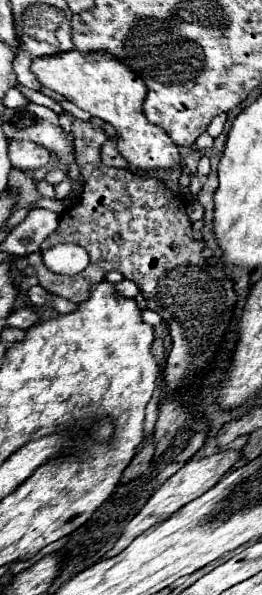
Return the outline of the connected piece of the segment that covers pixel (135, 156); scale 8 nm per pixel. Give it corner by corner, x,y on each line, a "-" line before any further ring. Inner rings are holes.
68,50
54,56
40,56
32,60
32,72
46,88
62,94
66,100
74,102
92,116
110,122
118,134
118,150
130,162
130,166
142,170
182,166
178,146
160,126
150,124
142,112
142,102
146,98
144,80
140,80
112,54
82,54
78,50

